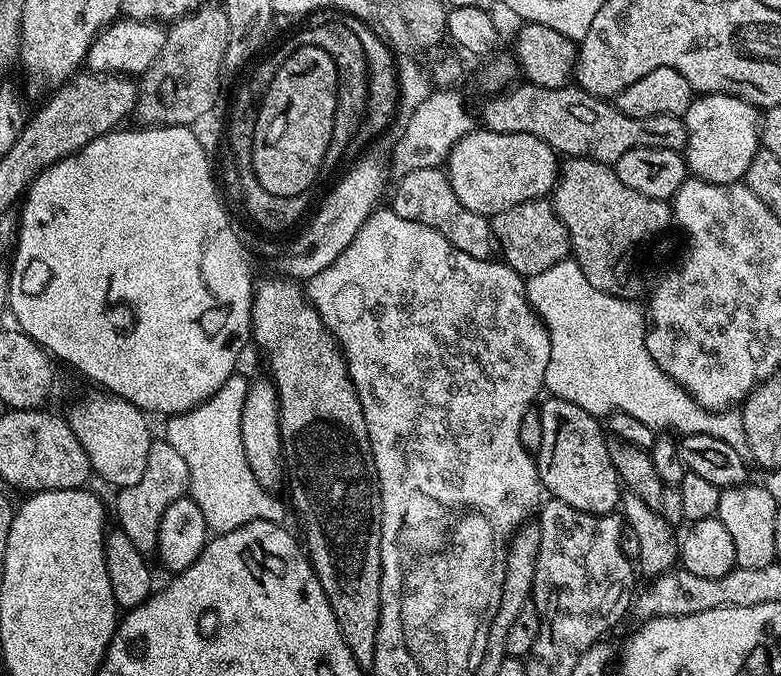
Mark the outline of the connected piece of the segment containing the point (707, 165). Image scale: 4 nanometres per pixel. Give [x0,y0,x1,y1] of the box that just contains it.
[682,92,762,184]

